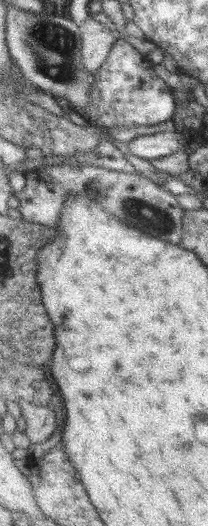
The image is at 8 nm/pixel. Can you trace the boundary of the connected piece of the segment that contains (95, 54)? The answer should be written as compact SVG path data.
M91 17L81 23L80 28L84 39L84 66L97 73L109 59L118 40L117 33L111 26L99 23Z

